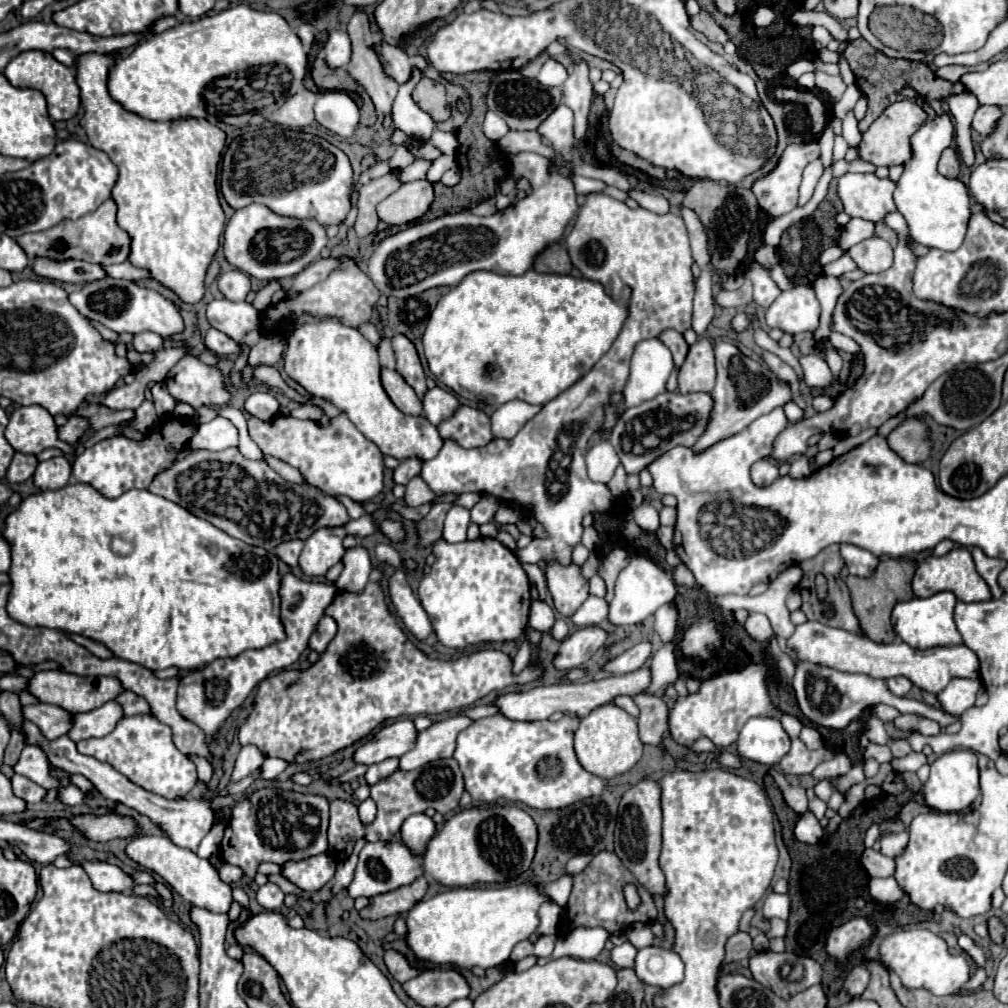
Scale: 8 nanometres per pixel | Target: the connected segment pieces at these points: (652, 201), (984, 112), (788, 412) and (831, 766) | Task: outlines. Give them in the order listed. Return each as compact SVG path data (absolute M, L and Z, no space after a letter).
M631 188L627 194L629 194L629 198L633 198L641 208L647 208L647 210L657 212L657 214L669 212L669 202L667 202L663 196L653 196L653 194L647 194L647 192L637 190L637 188Z
M979 106L971 128L977 130L981 136L989 136L989 134L993 134L1001 116L1003 116L1003 110L999 106Z
M791 400L791 402L787 402L787 404L783 406L783 410L785 410L785 416L787 416L787 420L789 420L791 424L803 418L803 410L801 410L793 400Z
M835 758L835 760L823 762L823 766L815 768L811 776L813 776L813 778L835 778L835 776L839 776L841 772L843 772L843 768L839 766L839 760Z

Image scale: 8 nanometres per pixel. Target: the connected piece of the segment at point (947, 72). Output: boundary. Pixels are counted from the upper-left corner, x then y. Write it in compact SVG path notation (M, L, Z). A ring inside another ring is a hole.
M945 66L945 68L937 68L935 74L949 80L949 82L959 82L959 78L971 70L973 68L969 68L969 66Z

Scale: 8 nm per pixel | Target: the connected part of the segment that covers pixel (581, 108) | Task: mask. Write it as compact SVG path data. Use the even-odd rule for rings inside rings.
M577 64L561 88L563 102L575 112L575 126L573 126L575 146L581 142L581 138L587 132L587 116L589 116L589 106L591 106L591 96L593 96L587 74L589 74L589 68L585 64L581 66Z

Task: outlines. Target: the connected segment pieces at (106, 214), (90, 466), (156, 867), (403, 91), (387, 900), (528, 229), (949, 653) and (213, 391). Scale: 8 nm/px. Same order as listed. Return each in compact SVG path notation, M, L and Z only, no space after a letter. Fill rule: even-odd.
M113 200L103 202L95 212L81 216L79 220L63 220L57 226L43 230L43 232L31 232L31 234L23 234L17 240L17 244L25 250L25 254L29 258L33 256L51 256L51 258L79 258L85 262L95 262L101 266L109 266L109 264L117 264L117 262L125 262L127 254L129 254L129 234L125 230L121 230L115 222L115 212L117 206Z
M175 416L161 418L141 440L115 436L87 448L73 462L73 478L77 482L95 486L95 490L99 490L107 498L117 498L131 488L148 489L157 474L169 470L177 462L179 452L195 434L197 424L191 420L181 420Z
M139 836L127 842L125 854L141 864L143 868L159 874L179 896L183 896L189 904L207 908L211 912L229 912L231 906L231 886L219 878L219 872L209 864L209 860L199 858L195 852L187 848L179 848L167 836Z
M415 72L409 82L399 86L399 94L397 94L395 106L393 106L393 126L411 138L429 140L429 136L433 134L435 122L431 120L431 116L427 112L423 112L411 100L411 92L413 92L413 86L417 80L419 80L419 72Z
M419 878L419 882L413 882L411 886L403 886L399 890L373 896L369 906L363 908L359 914L369 920L385 918L391 914L403 914L423 898L425 890L427 890L427 880Z
M533 152L513 158L513 168L529 178L533 190L523 200L505 210L483 218L469 210L445 214L441 218L411 224L385 238L369 258L369 278L383 294L411 298L435 286L457 286L469 272L491 270L503 274L525 274L535 258L551 244L563 240L563 232L577 214L575 188L567 176L551 172L553 160Z
M807 620L805 624L799 624L795 628L793 636L789 638L789 646L797 650L801 660L825 664L841 672L859 672L881 680L887 680L893 676L905 676L915 686L931 694L939 694L953 678L975 678L975 674L979 672L979 660L967 646L913 650L905 642L877 644L869 640L865 634L853 634L849 630L831 628L813 620Z
M189 354L181 358L167 374L167 388L175 400L183 400L193 408L221 406L233 400L227 376L217 368Z

